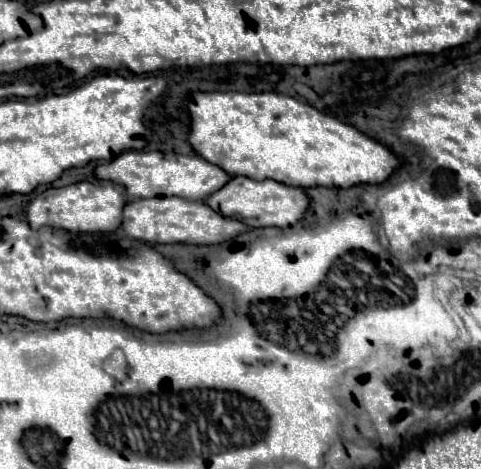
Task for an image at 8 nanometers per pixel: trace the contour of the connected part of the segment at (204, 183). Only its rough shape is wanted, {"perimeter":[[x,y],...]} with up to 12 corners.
{"perimeter":[[125,150],[95,168],[127,198],[205,200],[229,174],[201,156]]}

